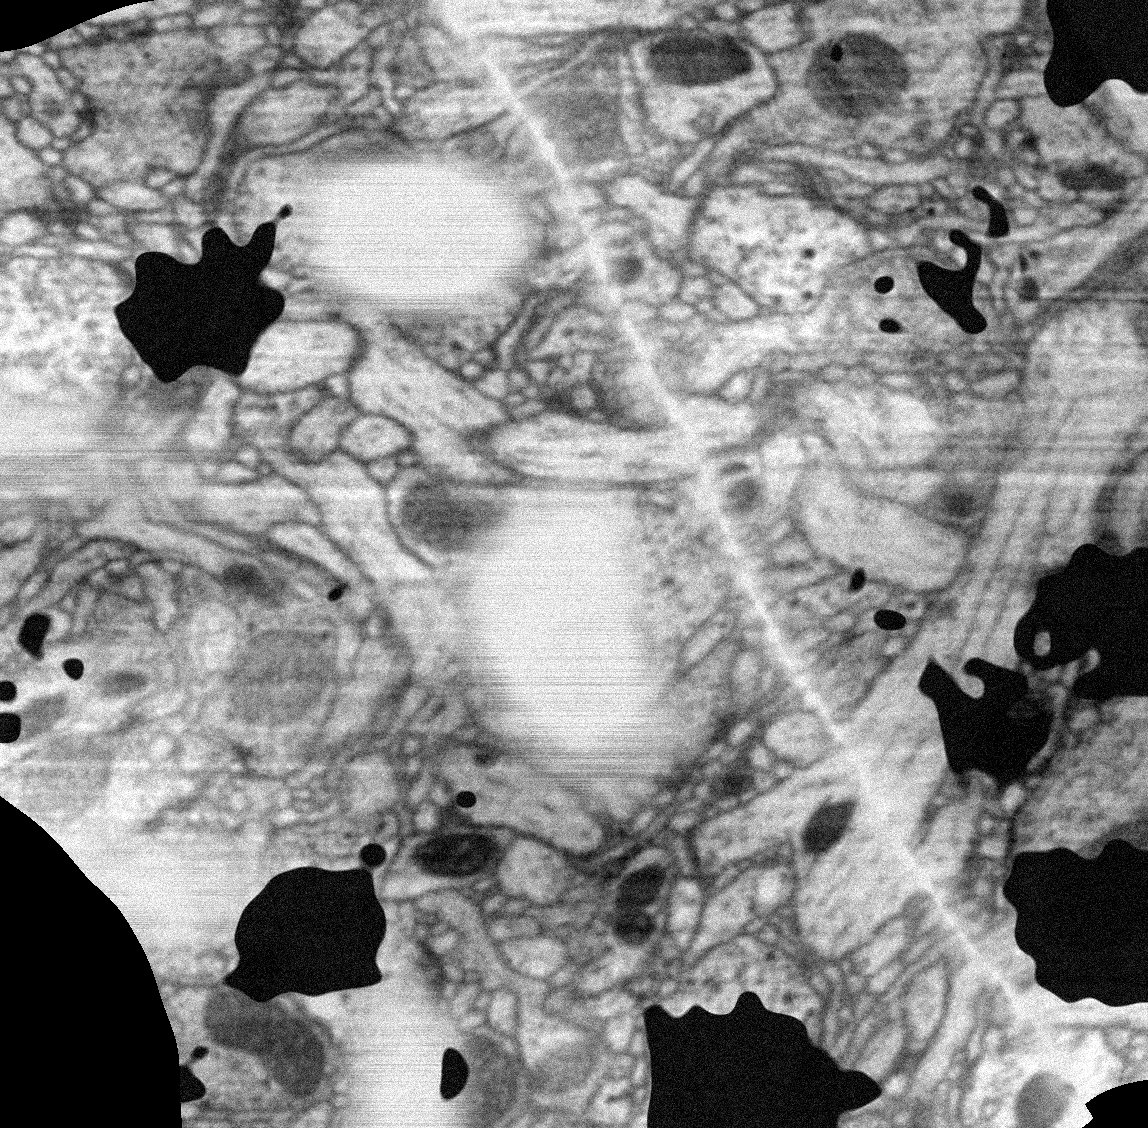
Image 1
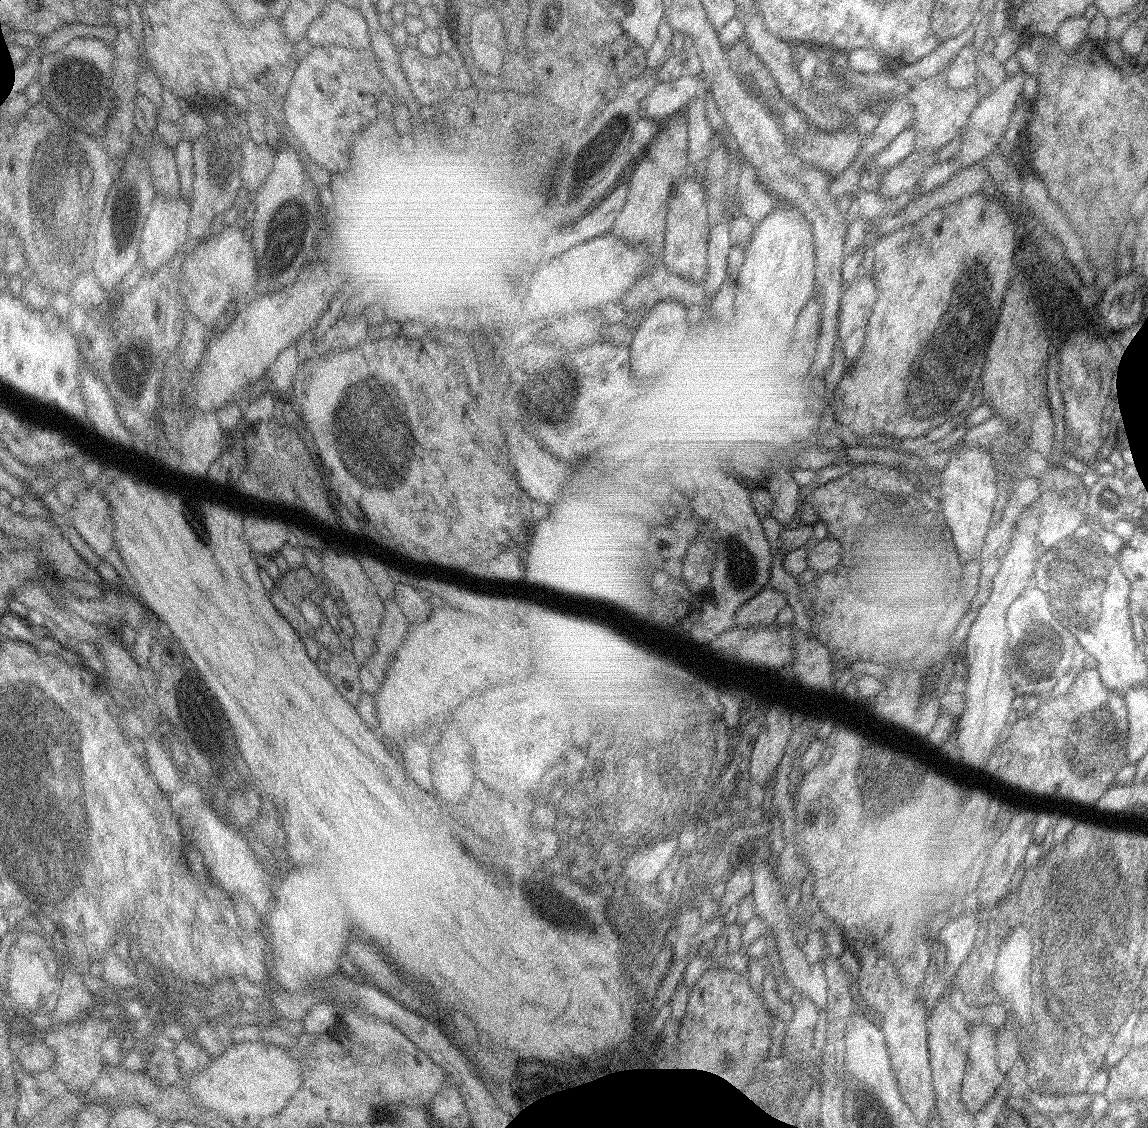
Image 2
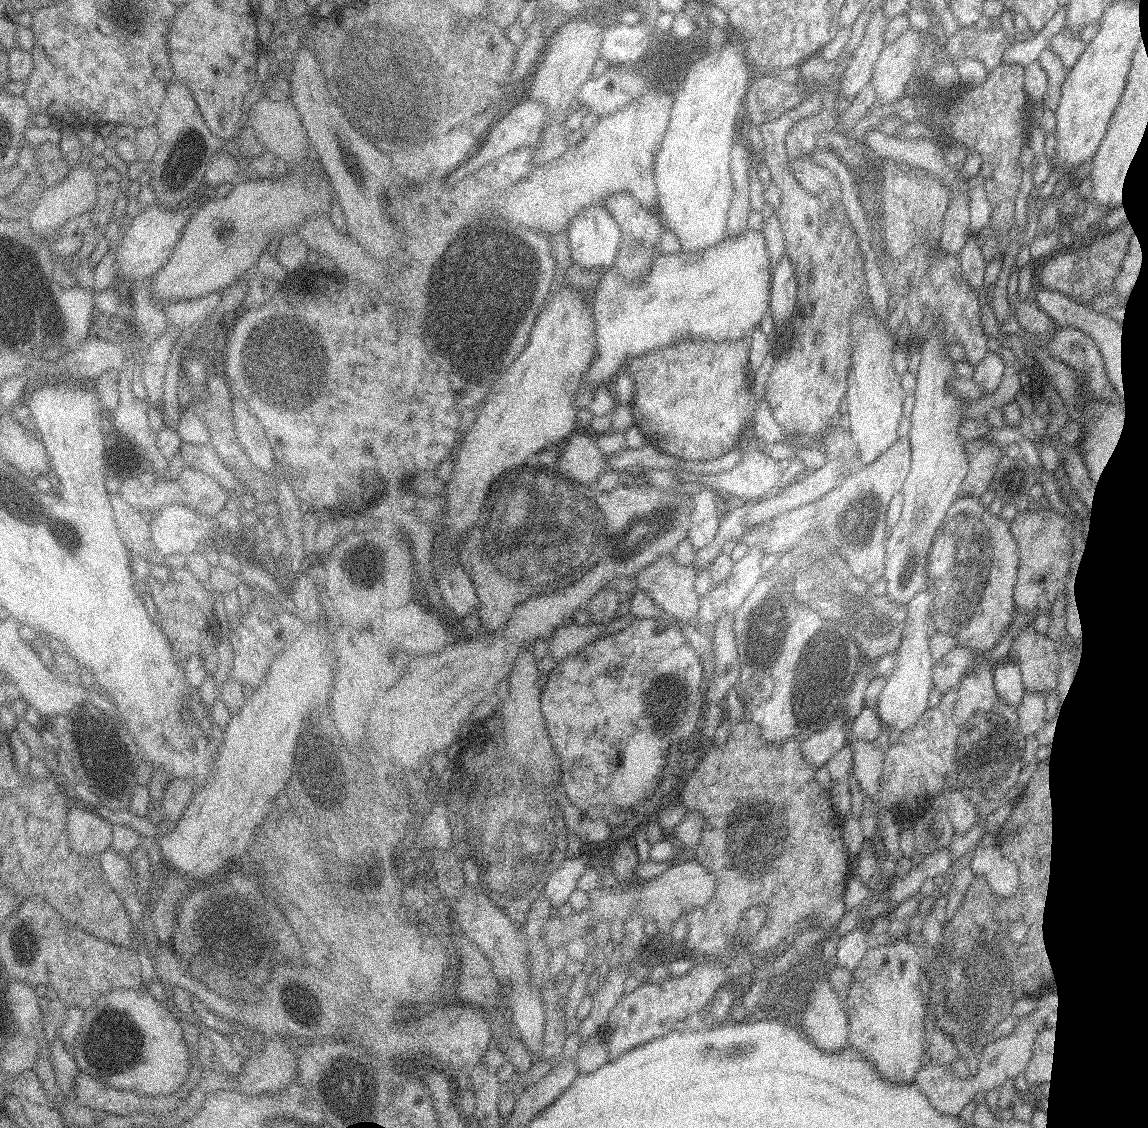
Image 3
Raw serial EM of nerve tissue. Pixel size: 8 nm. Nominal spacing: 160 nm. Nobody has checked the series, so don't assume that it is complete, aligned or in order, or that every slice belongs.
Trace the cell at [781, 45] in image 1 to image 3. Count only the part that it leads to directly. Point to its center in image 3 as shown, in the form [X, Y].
[818, 750]

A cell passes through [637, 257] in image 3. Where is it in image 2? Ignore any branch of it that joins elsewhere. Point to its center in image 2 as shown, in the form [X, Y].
[688, 228]

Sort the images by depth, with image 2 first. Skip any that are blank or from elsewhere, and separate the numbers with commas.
2, 1, 3

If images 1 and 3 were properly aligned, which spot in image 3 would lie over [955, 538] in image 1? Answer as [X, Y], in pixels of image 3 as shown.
[278, 759]

